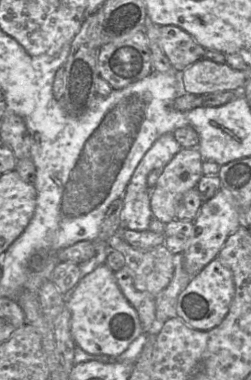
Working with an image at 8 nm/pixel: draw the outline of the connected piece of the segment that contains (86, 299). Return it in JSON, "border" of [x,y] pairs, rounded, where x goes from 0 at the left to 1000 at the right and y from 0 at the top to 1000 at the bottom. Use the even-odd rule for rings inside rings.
{"border":[[[414,692],[331,724],[267,784],[279,874],[303,911],[363,934],[474,939],[570,876],[538,811],[470,755],[454,716]]]}

